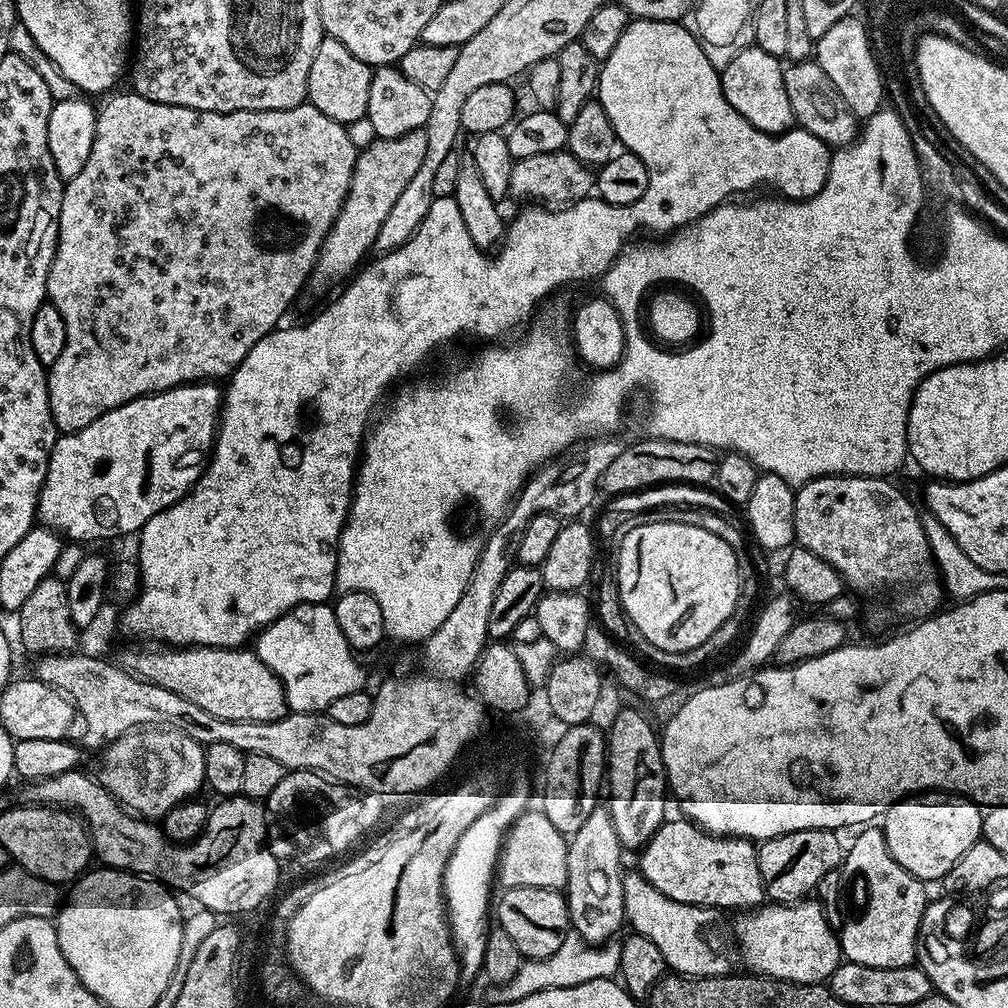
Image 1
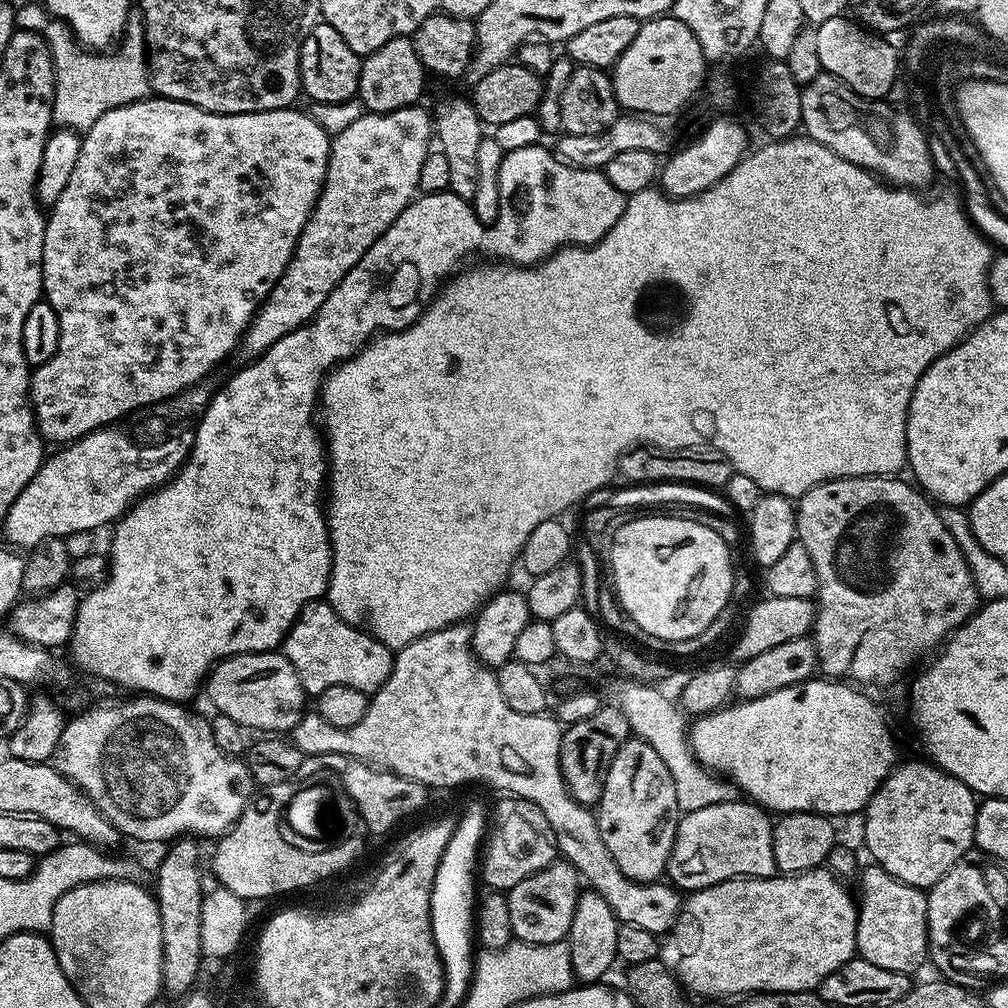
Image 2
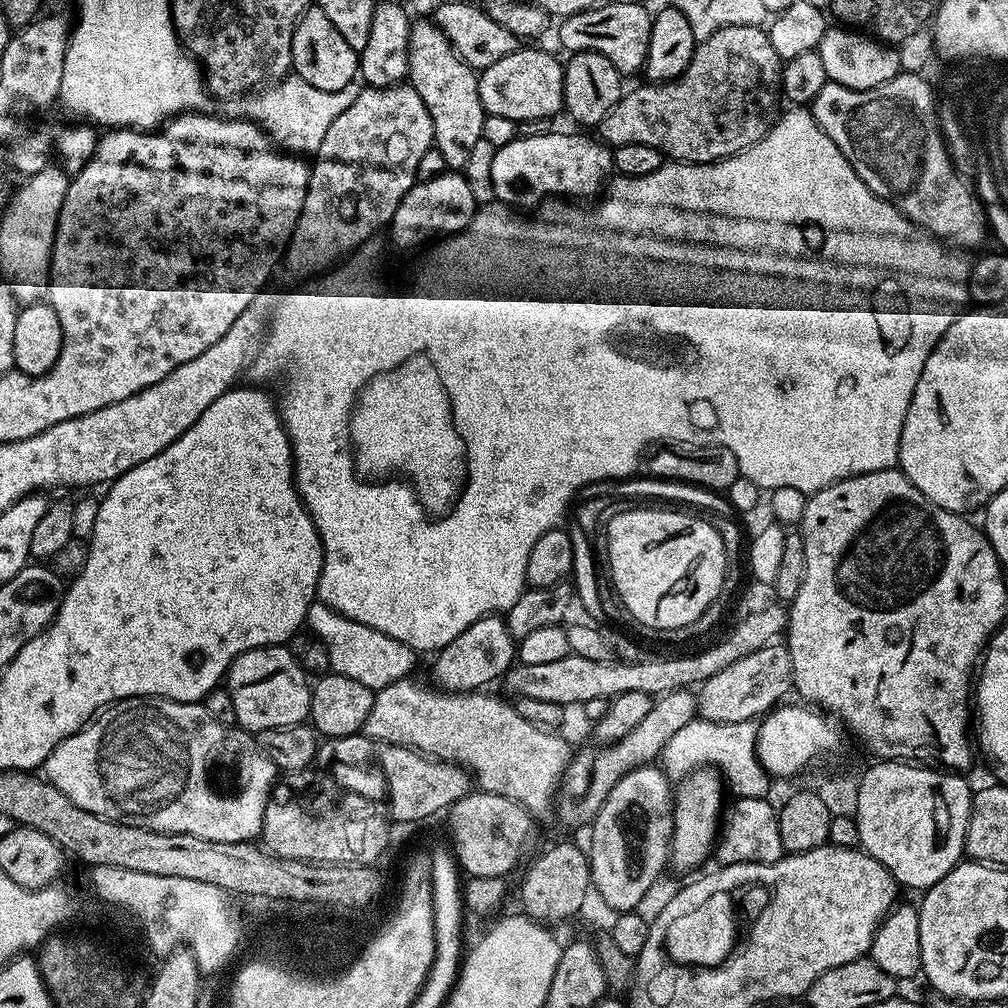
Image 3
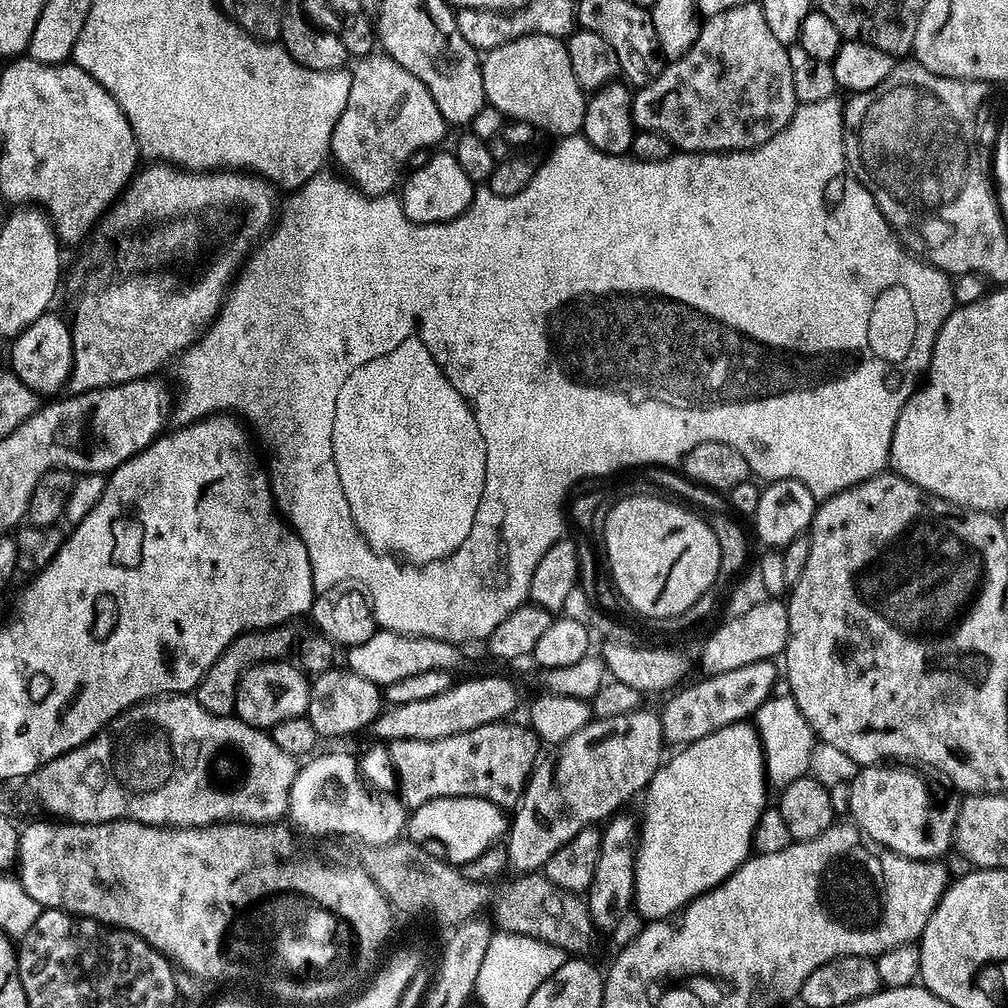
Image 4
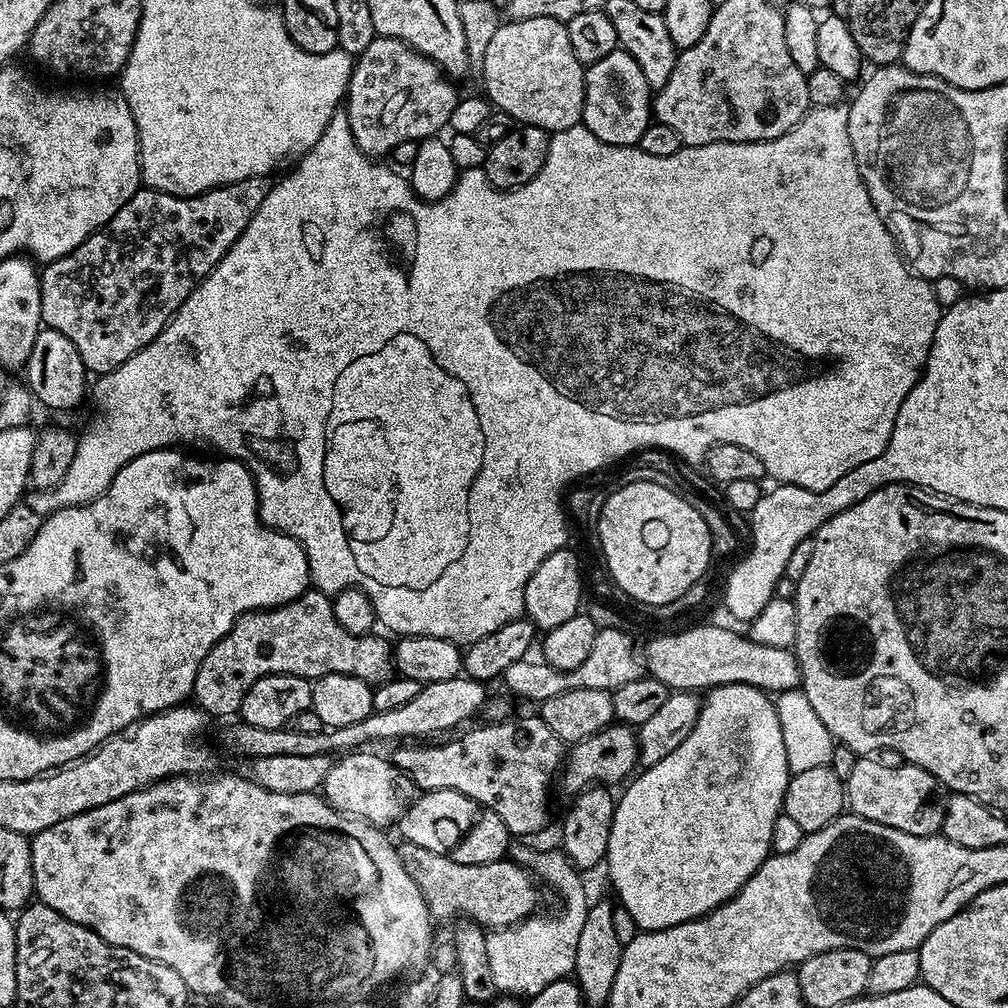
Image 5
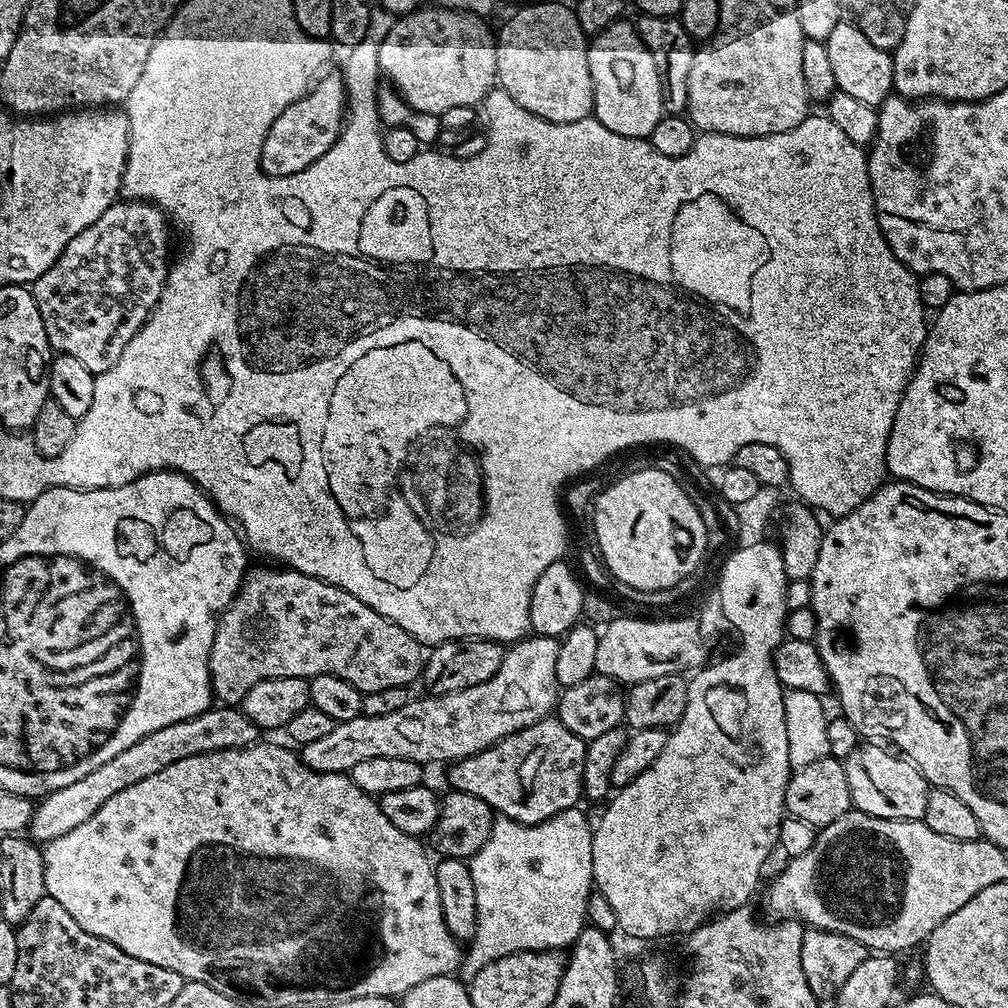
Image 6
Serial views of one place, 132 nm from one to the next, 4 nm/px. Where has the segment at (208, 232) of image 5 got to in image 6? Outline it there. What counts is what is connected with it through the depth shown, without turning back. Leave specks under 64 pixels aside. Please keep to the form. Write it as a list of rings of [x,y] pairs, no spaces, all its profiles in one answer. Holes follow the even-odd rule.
[[[339,73],[329,74],[321,75],[305,96],[286,106],[286,110],[274,118],[262,142],[260,155],[260,168],[266,175],[275,178],[306,170],[318,162],[318,158],[322,158],[339,138],[347,112],[347,92],[343,77]],[[121,199],[110,206],[98,222],[86,226],[78,238],[74,238],[62,250],[62,254],[30,286],[38,314],[42,314],[42,326],[46,326],[46,338],[53,353],[75,358],[82,362],[93,376],[102,374],[122,358],[122,350],[130,343],[130,338],[138,334],[141,326],[160,300],[166,286],[170,255],[168,256],[168,232],[170,221],[162,209],[147,200]]]

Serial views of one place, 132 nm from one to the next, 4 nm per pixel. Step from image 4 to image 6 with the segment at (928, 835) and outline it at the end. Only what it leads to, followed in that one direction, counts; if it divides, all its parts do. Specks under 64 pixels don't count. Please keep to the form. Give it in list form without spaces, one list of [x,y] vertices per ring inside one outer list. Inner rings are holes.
[[[860,742],[844,760],[844,769],[846,782],[850,782],[850,798],[855,811],[865,812],[874,818],[923,820],[930,785],[911,760],[889,750],[883,743]]]

